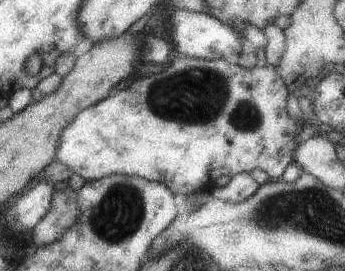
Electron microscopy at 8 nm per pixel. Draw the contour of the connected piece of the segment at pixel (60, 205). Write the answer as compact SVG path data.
M66 184L55 185L51 208L33 229L33 243L38 248L54 243L69 227L77 223L79 215L77 192Z

